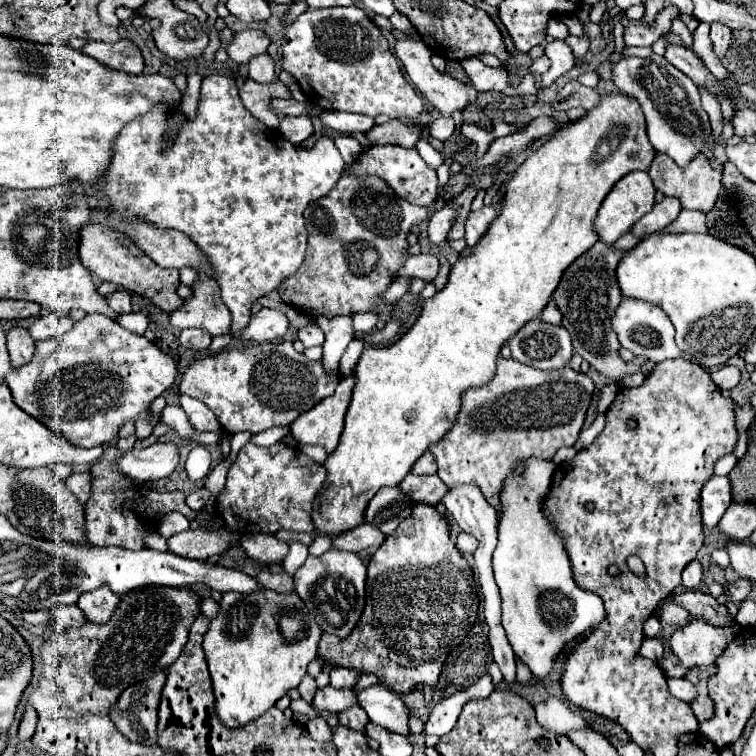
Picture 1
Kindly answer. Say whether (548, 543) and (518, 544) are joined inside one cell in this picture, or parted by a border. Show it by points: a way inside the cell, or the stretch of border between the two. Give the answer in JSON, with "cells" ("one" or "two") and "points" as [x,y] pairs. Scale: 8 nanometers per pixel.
{"cells":"one","points":[[534,548]]}

